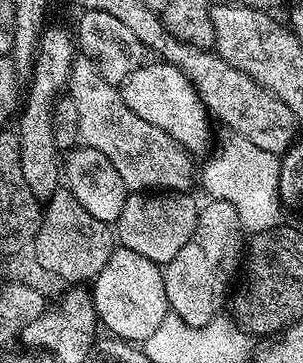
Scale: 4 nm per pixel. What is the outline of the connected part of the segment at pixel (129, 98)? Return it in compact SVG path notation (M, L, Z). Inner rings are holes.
M162 60L151 61L155 62L140 64L122 83L125 104L133 112L137 112L141 120L149 120L153 128L161 128L161 132L177 140L177 144L184 146L192 155L198 156L204 152L205 145L211 140L210 124L212 125L200 91L178 66L172 66L170 62Z

